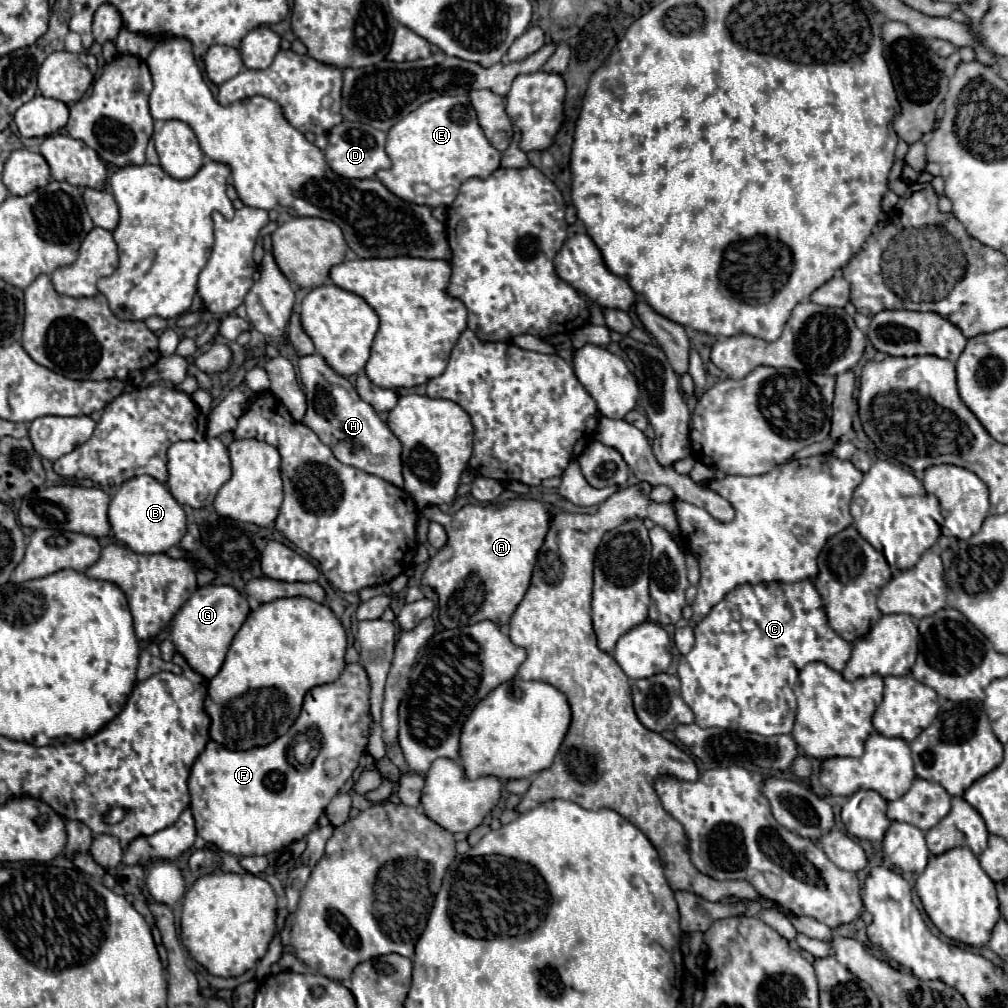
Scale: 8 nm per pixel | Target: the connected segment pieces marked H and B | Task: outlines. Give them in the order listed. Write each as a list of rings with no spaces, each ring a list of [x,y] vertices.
[[[319,355],[299,357],[301,381],[307,391],[307,415],[303,425],[307,425],[315,435],[331,447],[333,455],[347,465],[353,465],[365,473],[381,477],[395,487],[403,487],[401,475],[401,443],[391,433],[391,429],[377,417],[371,405],[361,401],[353,385],[337,375]]]
[[[139,475],[125,481],[109,505],[109,523],[113,535],[135,553],[165,553],[177,545],[187,533],[187,515],[169,493],[167,485],[149,475]]]

